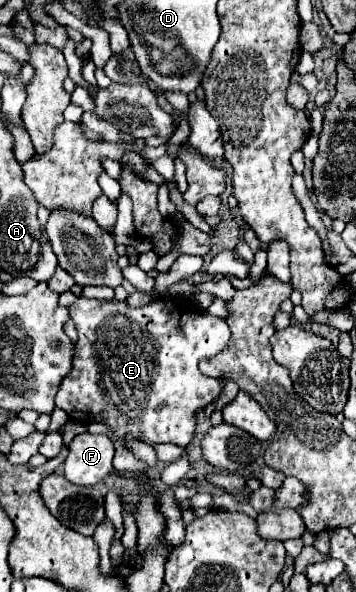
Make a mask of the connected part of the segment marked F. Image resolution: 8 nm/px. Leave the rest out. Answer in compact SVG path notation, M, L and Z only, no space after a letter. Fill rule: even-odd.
M82 432L70 442L64 476L78 486L94 486L112 472L114 446L104 434Z

